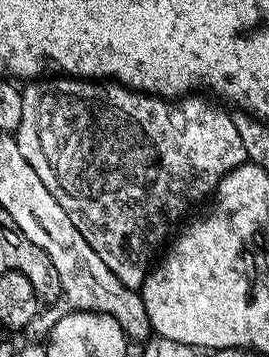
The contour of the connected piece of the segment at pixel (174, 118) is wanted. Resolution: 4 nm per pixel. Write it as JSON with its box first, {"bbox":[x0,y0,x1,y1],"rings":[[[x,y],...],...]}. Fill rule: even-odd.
{"bbox":[16,75,247,290],"rings":[[[50,75],[45,79],[31,80],[27,85],[30,86],[22,89],[22,110],[16,130],[20,155],[24,155],[32,171],[40,175],[40,183],[44,183],[48,191],[52,191],[52,199],[56,199],[56,203],[64,207],[64,212],[68,214],[68,219],[72,219],[76,231],[80,231],[80,235],[88,239],[88,247],[92,247],[92,251],[96,251],[96,255],[104,259],[108,271],[112,271],[112,275],[116,275],[116,279],[120,279],[124,287],[141,290],[142,282],[146,280],[146,274],[150,272],[152,262],[155,260],[154,252],[158,248],[159,250],[163,248],[162,240],[166,236],[167,238],[171,236],[170,228],[189,211],[190,205],[204,200],[205,197],[209,198],[224,179],[224,175],[228,175],[236,167],[247,164],[244,143],[240,140],[240,131],[236,131],[233,116],[229,112],[226,114],[224,110],[213,105],[213,103],[216,104],[213,100],[202,95],[167,99],[153,93],[139,93],[137,89],[128,89],[124,85],[111,83],[106,79],[79,79],[65,75]]]}

